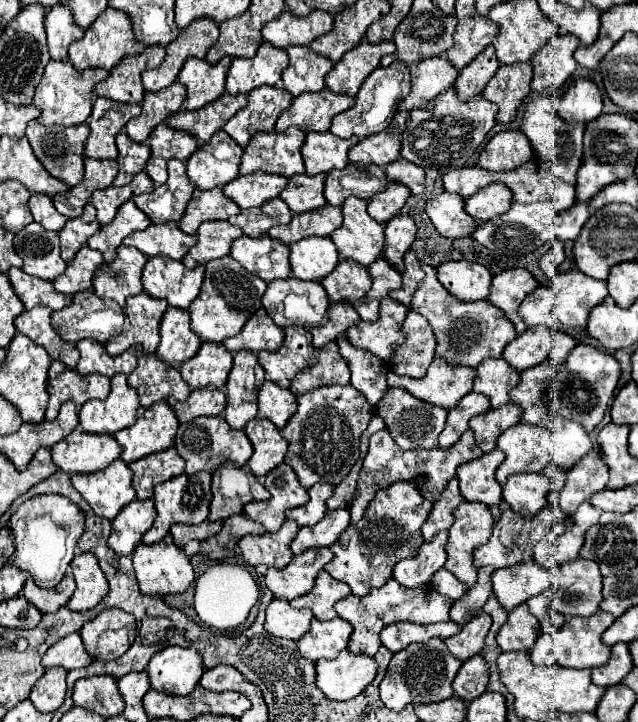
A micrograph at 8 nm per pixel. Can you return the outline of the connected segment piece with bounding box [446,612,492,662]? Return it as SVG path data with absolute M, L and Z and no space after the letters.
M484 612L478 614L476 618L472 618L468 624L462 626L460 634L454 634L446 640L448 650L462 662L480 654L480 650L484 648L484 638L486 638L490 626L492 626L492 618Z

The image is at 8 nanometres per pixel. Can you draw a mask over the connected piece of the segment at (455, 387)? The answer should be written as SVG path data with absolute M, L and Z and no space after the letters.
M434 358L424 378L414 380L394 372L388 372L386 378L388 386L404 388L424 402L452 410L468 392L472 392L474 374L476 372L472 368L450 368L444 360Z

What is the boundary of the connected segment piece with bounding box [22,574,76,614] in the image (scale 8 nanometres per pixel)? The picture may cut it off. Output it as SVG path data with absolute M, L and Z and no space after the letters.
M66 574L60 580L60 584L56 588L52 588L52 590L42 590L42 588L38 588L34 584L34 580L28 578L22 592L24 592L26 600L32 606L36 606L42 614L52 614L52 612L58 612L58 608L66 606L66 602L74 594L74 588L76 588L76 584L74 584L72 574Z

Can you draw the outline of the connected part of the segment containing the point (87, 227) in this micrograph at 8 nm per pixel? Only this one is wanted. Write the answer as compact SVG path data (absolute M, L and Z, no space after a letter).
M86 204L84 214L80 218L68 220L68 224L58 232L64 262L70 262L76 256L78 248L82 248L86 240L94 236L98 230L100 230L100 222L96 218L96 210L92 204Z

